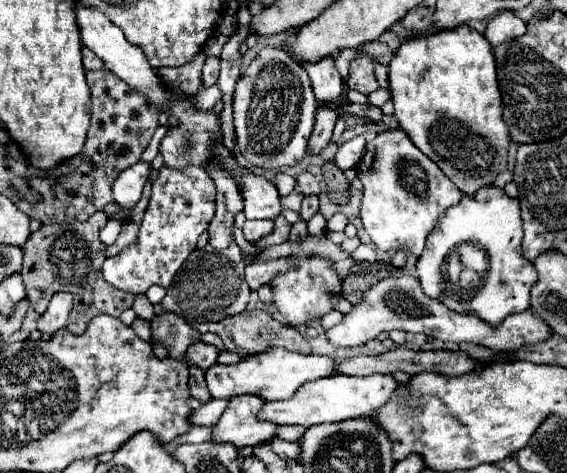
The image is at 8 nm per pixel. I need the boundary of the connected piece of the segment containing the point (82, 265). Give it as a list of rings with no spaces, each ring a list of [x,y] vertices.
[[[96,213],[84,223],[76,225],[76,245],[72,247],[72,225],[70,223],[52,223],[42,225],[36,233],[30,235],[26,247],[24,247],[24,263],[22,263],[22,281],[26,285],[26,299],[30,301],[32,309],[36,313],[44,313],[52,295],[58,291],[68,291],[74,295],[76,303],[70,313],[70,321],[66,329],[72,335],[82,335],[88,327],[88,323],[96,315],[110,315],[120,317],[122,311],[130,309],[134,303],[132,293],[124,293],[116,287],[110,287],[110,283],[102,277],[102,263],[106,259],[102,241],[98,239],[98,231],[106,225],[106,215]]]

